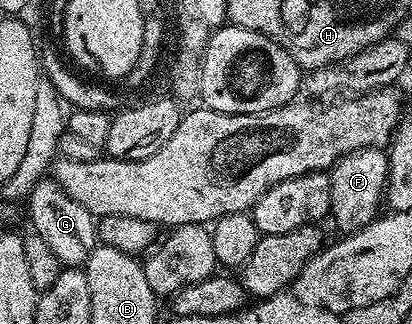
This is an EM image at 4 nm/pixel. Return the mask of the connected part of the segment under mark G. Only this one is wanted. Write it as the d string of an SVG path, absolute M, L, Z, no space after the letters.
M44 178L36 185L25 200L27 212L31 215L34 235L45 238L49 250L57 254L60 265L77 268L86 265L89 254L93 254L97 243L97 220L81 202L73 202L69 194L53 178Z

